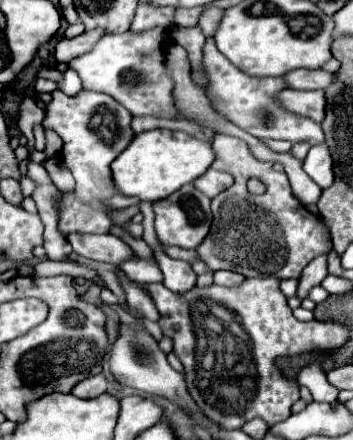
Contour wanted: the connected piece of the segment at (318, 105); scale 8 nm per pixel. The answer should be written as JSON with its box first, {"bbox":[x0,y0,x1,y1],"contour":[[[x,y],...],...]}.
{"bbox":[277,89,325,123],"contour":[[[283,89],[277,93],[277,101],[283,103],[291,113],[303,115],[321,123],[325,117],[325,93],[323,91],[293,91]]]}

